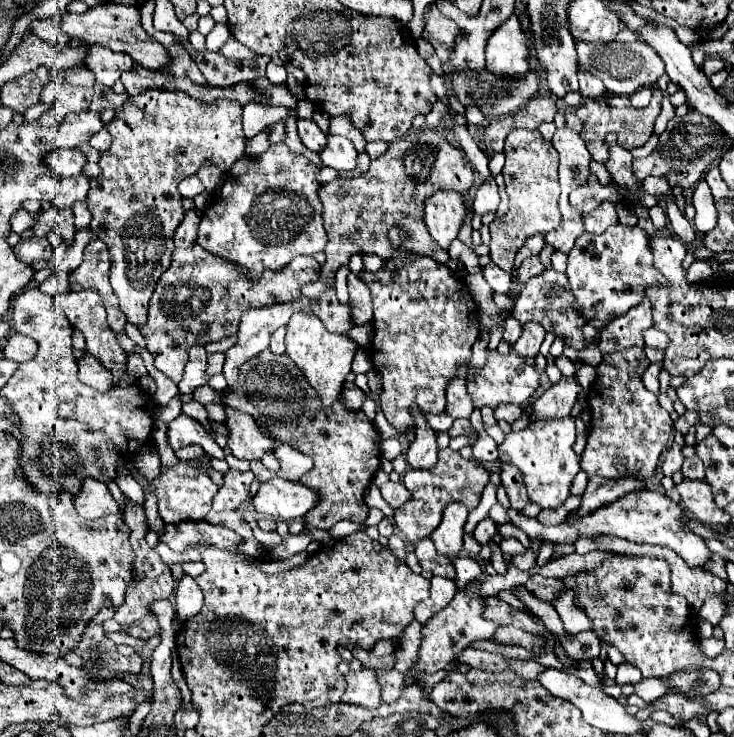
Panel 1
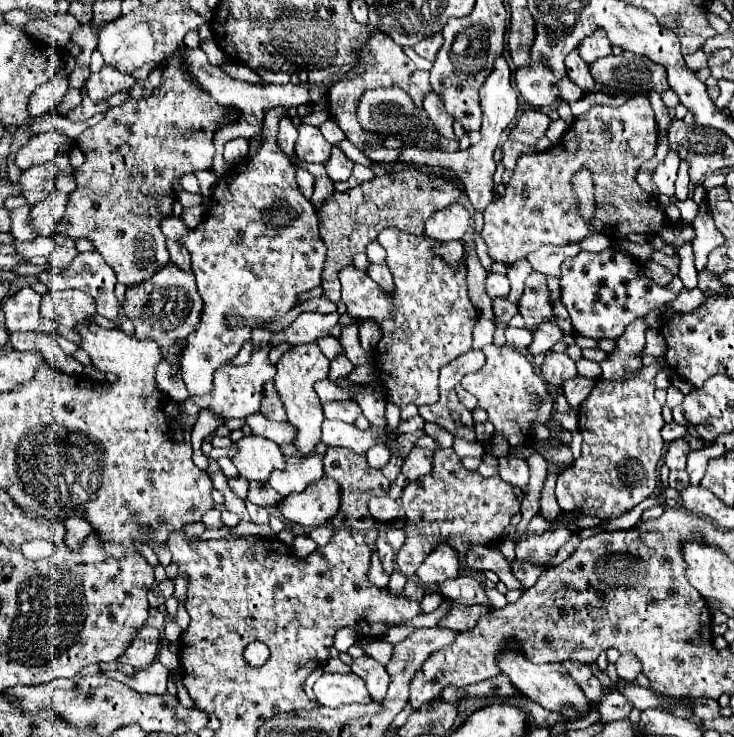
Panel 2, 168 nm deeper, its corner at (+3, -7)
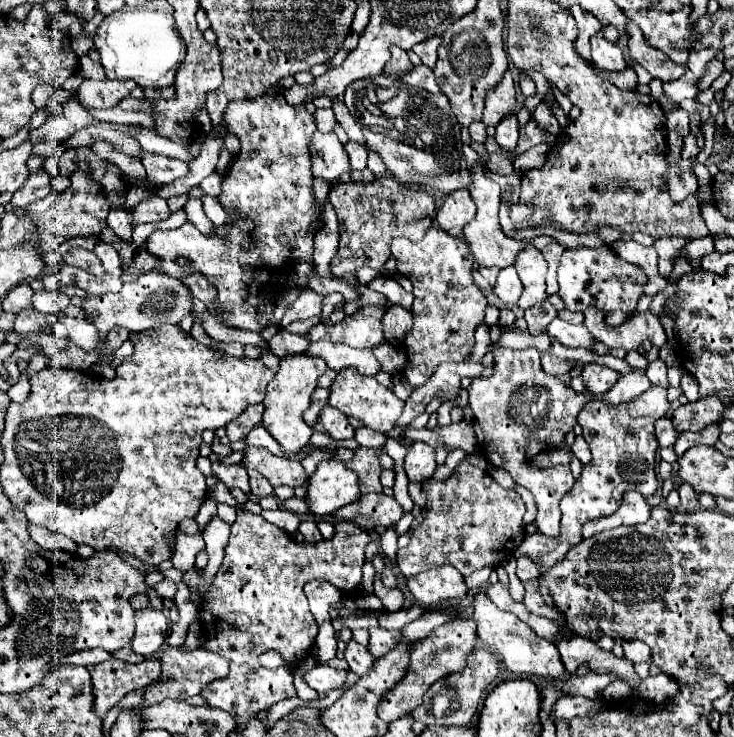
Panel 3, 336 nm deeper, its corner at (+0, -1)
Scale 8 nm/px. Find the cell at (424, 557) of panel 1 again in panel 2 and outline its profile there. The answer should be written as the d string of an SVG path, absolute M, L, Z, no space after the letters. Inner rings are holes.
M458 575L456 579L448 579L448 583L440 583L438 589L444 597L450 597L456 603L490 605L490 601L484 595L484 587L478 583L478 579L474 579L470 575Z

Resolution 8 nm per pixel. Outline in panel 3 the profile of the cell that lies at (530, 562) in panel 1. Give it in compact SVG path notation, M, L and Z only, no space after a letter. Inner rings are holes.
M627 493L617 509L617 513L609 515L609 517L601 517L595 521L589 521L583 525L583 537L591 537L599 531L605 529L613 529L619 525L637 525L649 519L651 507L645 503L645 497L641 497L639 493Z

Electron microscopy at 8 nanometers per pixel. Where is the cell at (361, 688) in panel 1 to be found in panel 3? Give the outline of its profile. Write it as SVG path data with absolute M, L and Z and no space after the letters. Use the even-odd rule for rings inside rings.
M315 665L303 673L303 681L317 693L327 693L331 689L339 689L345 683L345 671L331 669L329 665Z

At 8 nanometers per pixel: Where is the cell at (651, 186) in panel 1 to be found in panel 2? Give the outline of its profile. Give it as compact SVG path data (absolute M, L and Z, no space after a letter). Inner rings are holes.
M670 151L666 155L666 159L654 169L652 173L652 183L658 187L658 191L662 195L674 195L674 181L676 181L676 173L678 173L678 165L680 159L678 155L674 155L674 151Z

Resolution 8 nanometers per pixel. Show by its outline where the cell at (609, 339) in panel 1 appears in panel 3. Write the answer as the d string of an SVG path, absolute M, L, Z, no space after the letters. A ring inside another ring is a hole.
M529 347L523 351L513 349L495 349L495 373L489 379L475 379L469 391L469 405L475 417L473 429L477 437L477 447L485 455L485 459L509 471L513 481L525 489L529 489L537 503L537 519L535 525L539 533L545 537L559 537L559 501L565 493L571 491L573 475L569 465L555 465L547 469L535 469L531 459L547 449L563 449L549 445L563 445L563 435L573 429L575 417L583 409L587 401L599 399L607 401L607 405L621 405L639 397L651 387L651 381L645 377L645 371L635 369L629 375L621 375L617 385L603 394L591 394L585 390L582 396L575 397L575 391L567 387L561 379L547 375L541 369L539 351Z

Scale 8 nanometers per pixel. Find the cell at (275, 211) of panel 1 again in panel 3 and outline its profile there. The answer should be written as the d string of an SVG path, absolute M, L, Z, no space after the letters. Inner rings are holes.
M255 97L255 99L265 99L265 101L241 101L241 99L233 99L233 101L227 105L225 113L223 113L223 127L225 127L229 133L233 133L233 135L237 135L237 137L241 139L241 151L239 151L237 159L233 161L233 165L229 167L227 175L223 177L223 191L221 191L221 195L219 195L219 201L221 201L223 209L225 209L229 215L231 215L231 213L239 213L241 219L239 219L233 227L227 227L227 225L217 227L217 231L215 231L213 237L201 235L201 233L197 231L197 227L195 227L191 221L185 221L181 227L177 227L177 229L173 229L173 231L153 231L153 233L149 235L147 247L145 247L147 253L151 253L151 255L157 259L157 269L159 269L161 273L165 273L165 275L171 275L171 277L175 277L175 279L181 281L181 279L189 277L191 273L201 273L201 275L217 289L217 303L219 303L219 305L217 305L217 307L211 307L211 309L207 309L207 311L209 311L211 315L221 313L221 319L223 319L225 323L229 323L229 325L233 325L233 327L237 327L237 329L247 329L247 331L261 331L261 329L267 325L267 321L271 319L271 315L273 315L273 305L267 303L267 295L277 291L277 287L280 285L279 279L281 279L281 272L288 271L286 268L292 268L293 265L297 265L297 263L301 263L301 261L307 261L311 267L315 267L315 263L313 263L313 229L315 229L315 225L317 225L317 211L315 211L315 199L313 199L311 155L309 155L311 135L317 131L315 117L313 117L303 105L299 105L299 107L289 105L289 103L285 101L285 97ZM291 243L293 243L293 247L291 247ZM179 257L187 259L187 265L179 265L179 263L177 263Z

